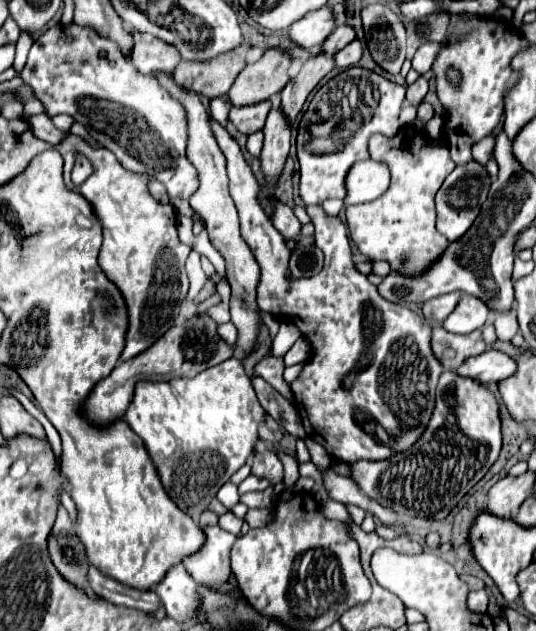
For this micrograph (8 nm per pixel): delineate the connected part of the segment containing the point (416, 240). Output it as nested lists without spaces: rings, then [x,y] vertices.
[[[403,127],[393,139],[371,135],[369,154],[371,159],[381,159],[389,165],[391,187],[377,201],[347,207],[349,235],[371,261],[387,261],[391,271],[399,275],[423,275],[449,247],[449,241],[435,229],[435,193],[455,169],[455,161],[445,147],[433,149],[425,145],[423,133],[411,127]]]

